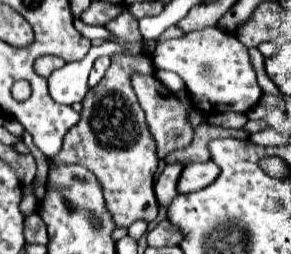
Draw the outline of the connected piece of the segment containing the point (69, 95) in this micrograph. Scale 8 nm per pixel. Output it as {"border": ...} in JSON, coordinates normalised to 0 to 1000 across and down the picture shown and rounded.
{"border":[[[357,165],[351,181],[316,181],[309,205],[282,236],[234,244],[220,268],[179,283],[165,307],[165,346],[172,346],[179,386],[199,409],[282,402],[282,386],[302,362],[296,323],[302,323],[302,291],[316,276],[323,236],[337,220],[392,213],[392,205],[426,205],[426,181],[412,181],[405,165]]]}

